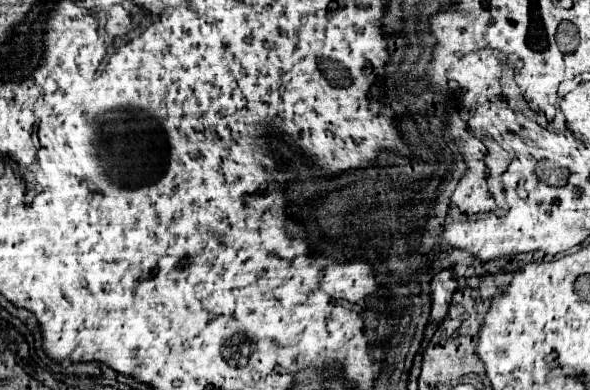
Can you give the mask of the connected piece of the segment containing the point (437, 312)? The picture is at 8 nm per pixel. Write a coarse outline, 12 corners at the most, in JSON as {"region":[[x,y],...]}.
{"region":[[441,271],[431,281],[431,317],[445,317],[459,289],[453,271]]}

